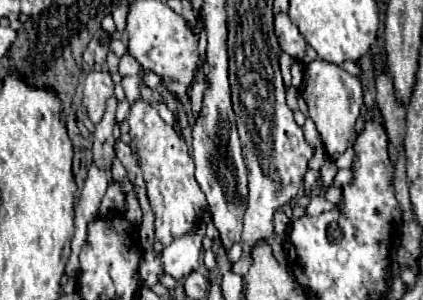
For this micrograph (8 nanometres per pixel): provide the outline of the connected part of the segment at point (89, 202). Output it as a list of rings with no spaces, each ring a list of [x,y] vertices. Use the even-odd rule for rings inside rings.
[[[94,163],[88,167],[88,177],[84,181],[78,205],[74,209],[76,217],[74,217],[72,255],[66,263],[66,275],[70,279],[78,277],[78,253],[80,253],[80,247],[84,245],[84,241],[86,241],[86,225],[88,225],[88,221],[98,217],[98,207],[100,207],[100,201],[102,201],[110,181],[112,181],[112,173],[110,173],[108,167],[102,169]]]

